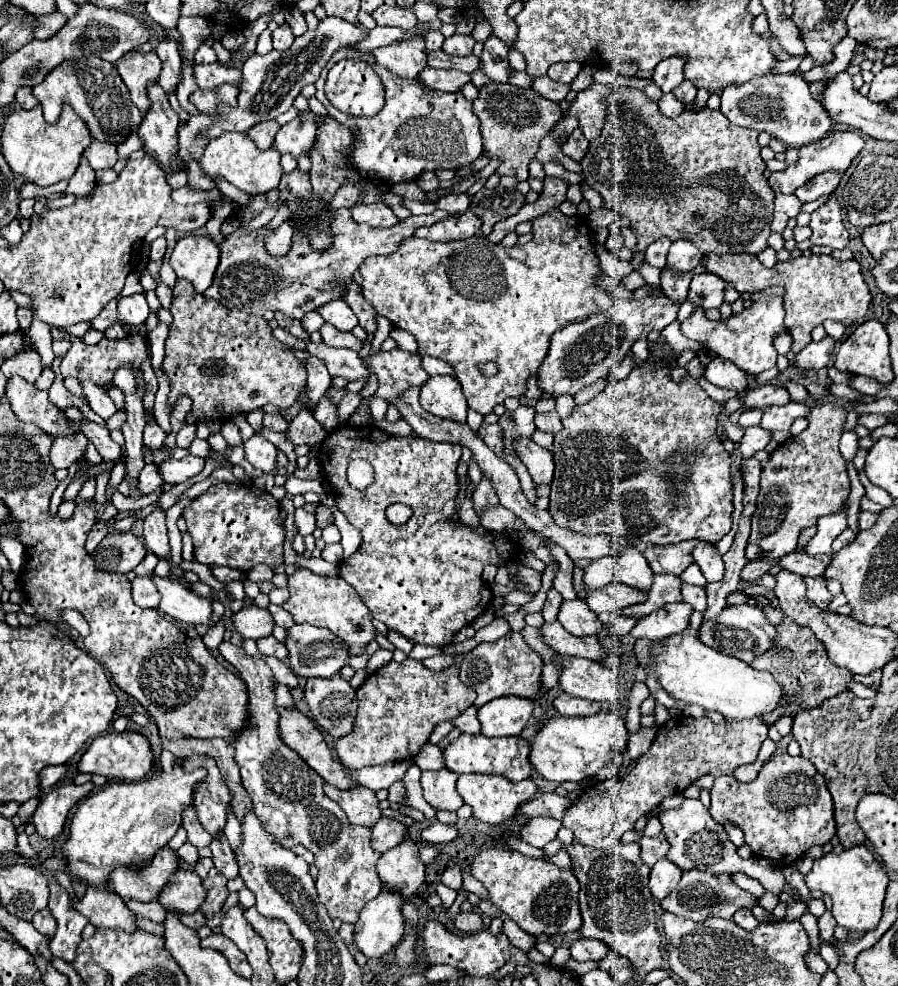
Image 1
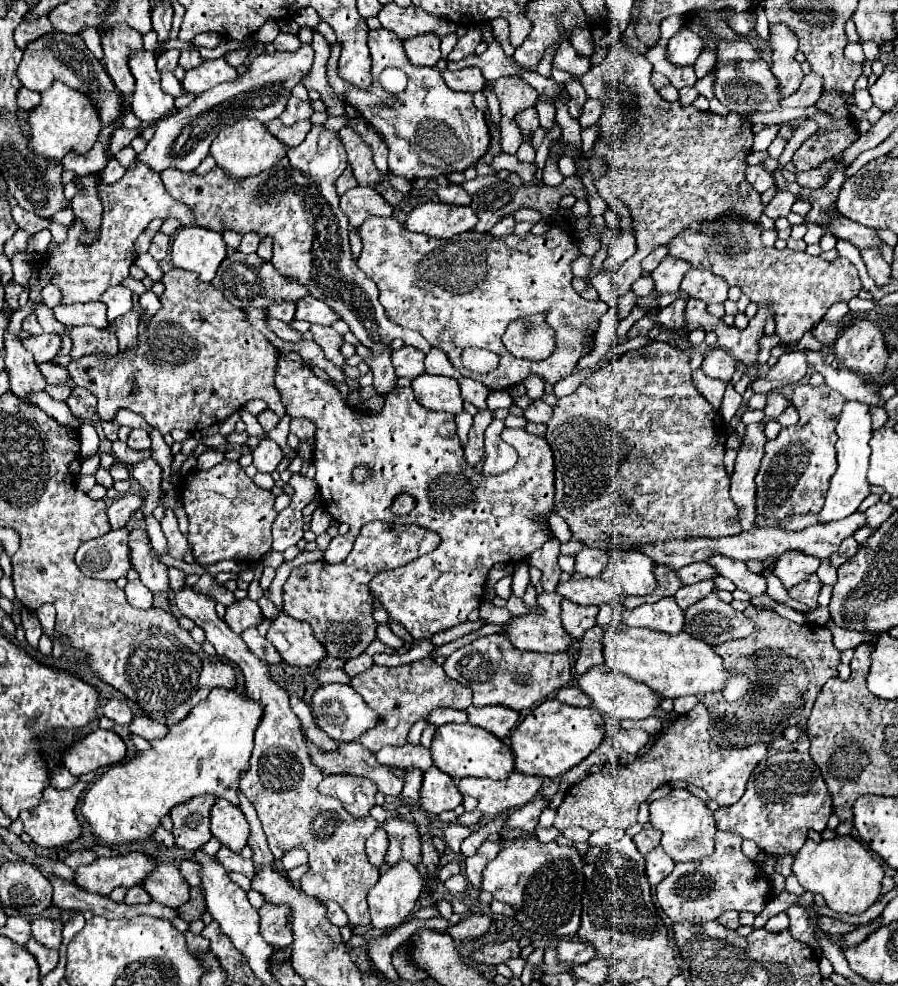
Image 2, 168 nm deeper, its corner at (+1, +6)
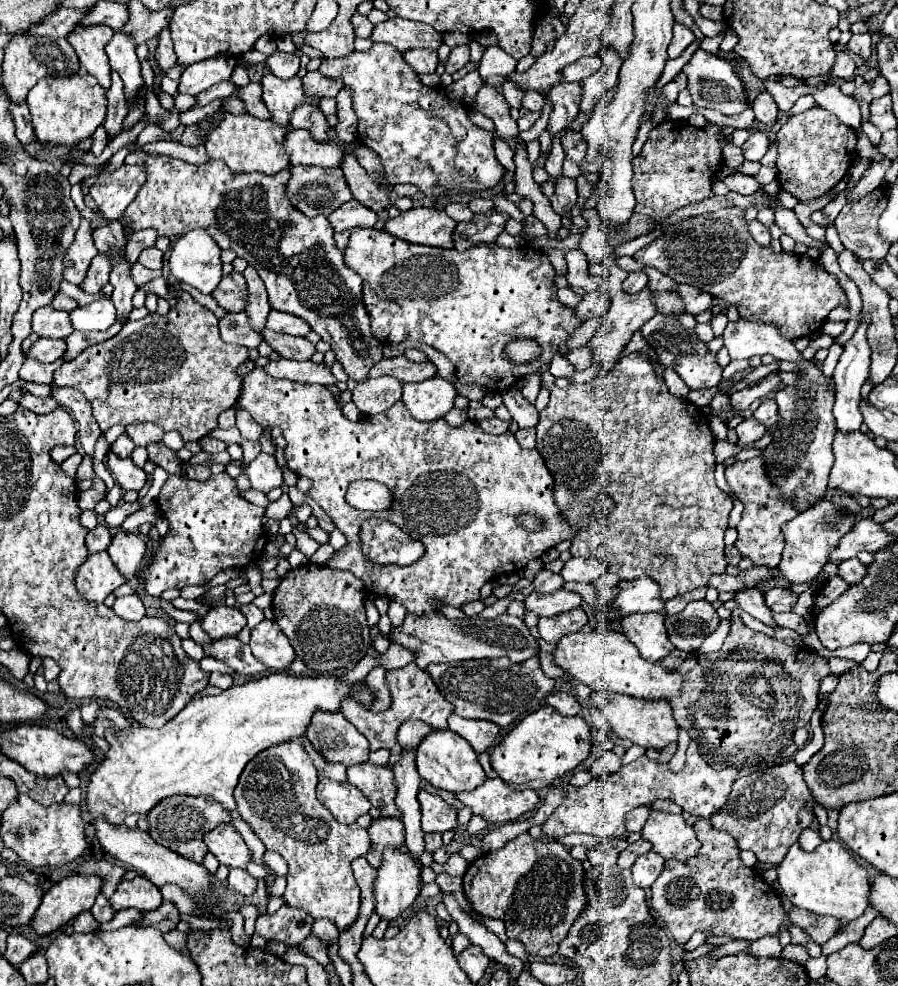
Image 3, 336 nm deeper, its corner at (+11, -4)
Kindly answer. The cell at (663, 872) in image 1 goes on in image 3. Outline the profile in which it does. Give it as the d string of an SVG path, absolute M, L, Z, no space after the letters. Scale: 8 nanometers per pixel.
M648 852L638 856L638 860L632 866L632 874L634 874L634 884L640 888L650 888L654 884L654 880L660 876L664 868L664 858L658 856L656 852Z

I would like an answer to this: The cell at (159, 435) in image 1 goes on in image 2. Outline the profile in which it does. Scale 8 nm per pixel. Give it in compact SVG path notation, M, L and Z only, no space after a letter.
M136 428L128 436L128 446L134 450L148 450L150 448L150 434L142 428Z

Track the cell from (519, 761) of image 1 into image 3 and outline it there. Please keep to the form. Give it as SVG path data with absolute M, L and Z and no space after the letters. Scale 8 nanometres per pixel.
M450 730L430 732L428 736L424 736L420 746L416 748L416 766L418 766L418 774L424 780L428 780L436 788L450 790L450 792L474 790L486 778L486 774L478 762L478 754L470 748L470 744L462 736L458 736Z

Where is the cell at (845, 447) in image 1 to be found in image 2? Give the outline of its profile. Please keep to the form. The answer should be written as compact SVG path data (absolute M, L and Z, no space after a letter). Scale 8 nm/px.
M846 402L842 416L838 420L836 426L836 434L838 434L838 442L836 442L836 450L838 450L838 470L830 480L830 488L826 494L826 504L820 510L820 522L834 522L840 518L846 518L850 514L854 514L860 506L860 502L870 494L870 484L866 480L866 470L868 470L868 458L870 458L870 406L864 406L860 402Z

